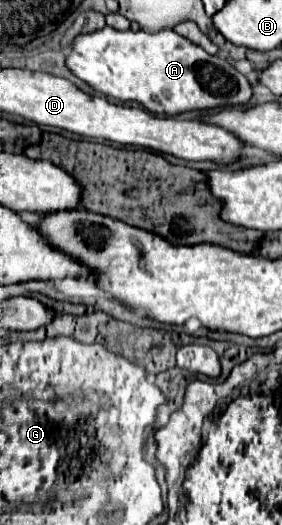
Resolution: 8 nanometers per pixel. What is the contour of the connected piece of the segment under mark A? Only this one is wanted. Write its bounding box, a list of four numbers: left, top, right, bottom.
[67,26,253,116]

